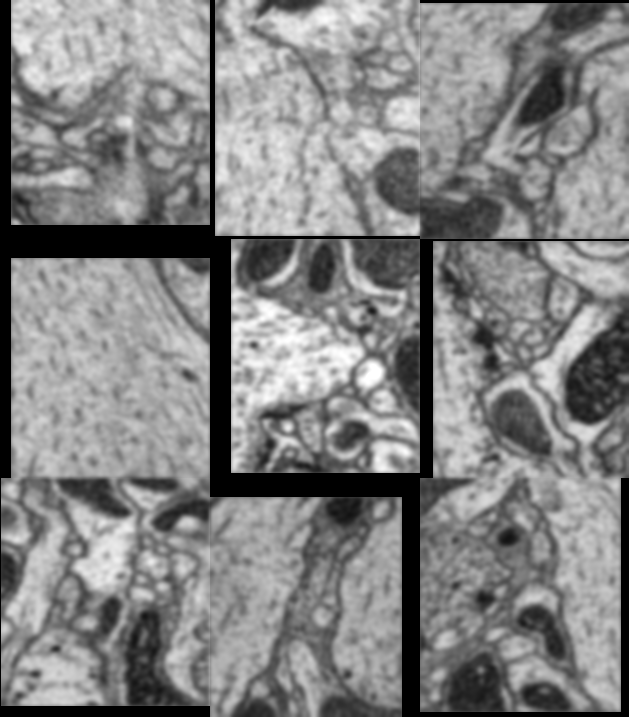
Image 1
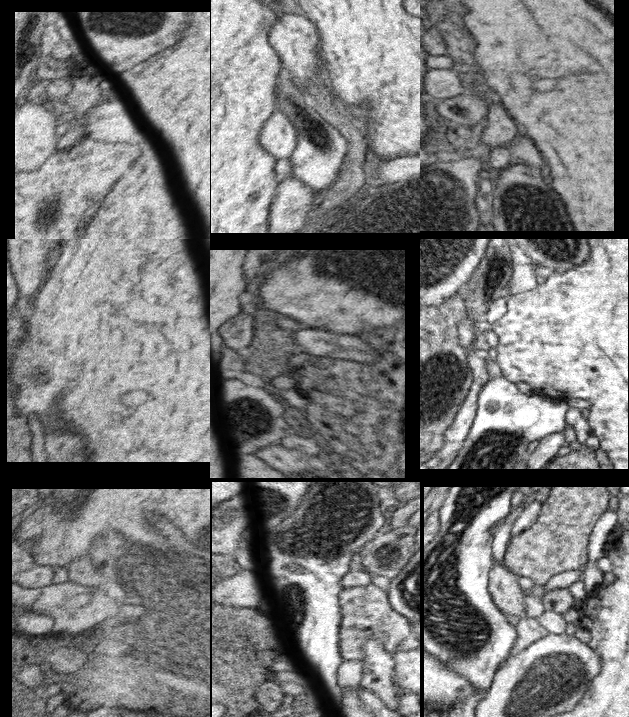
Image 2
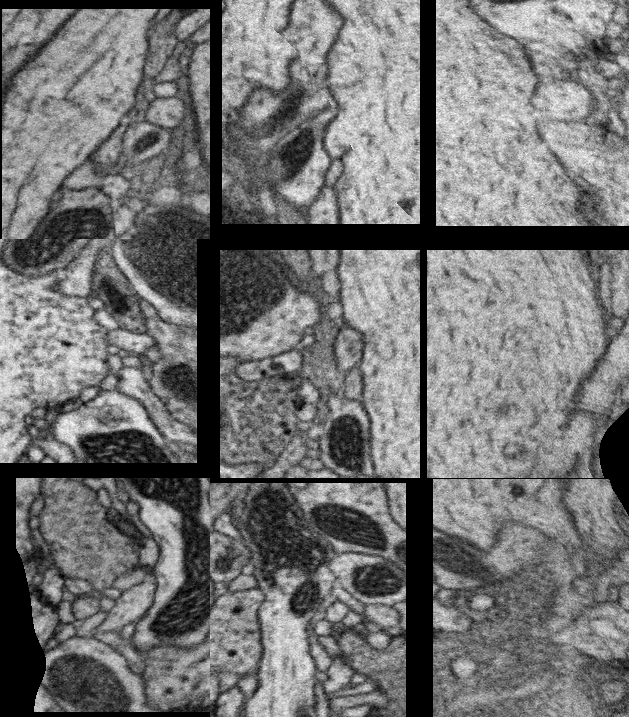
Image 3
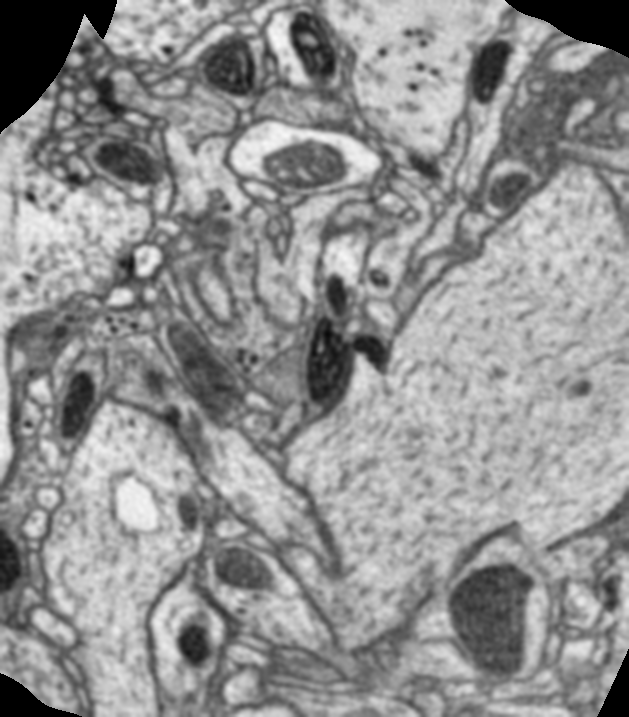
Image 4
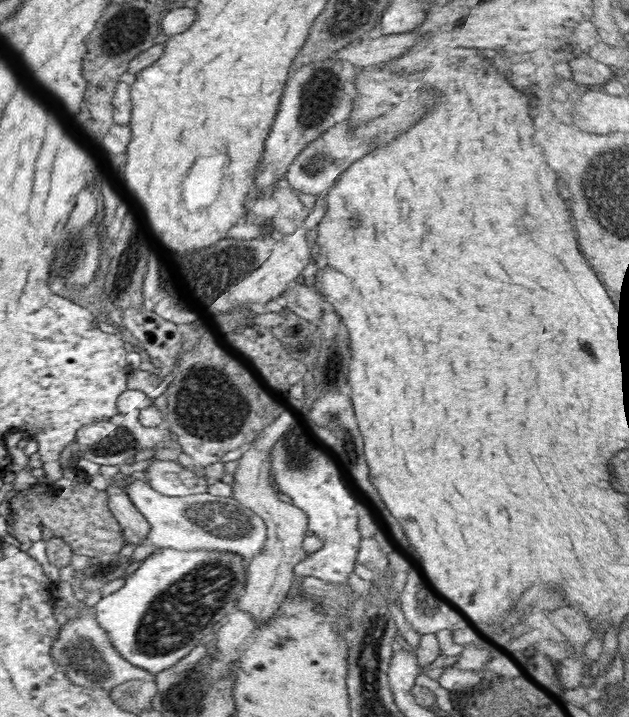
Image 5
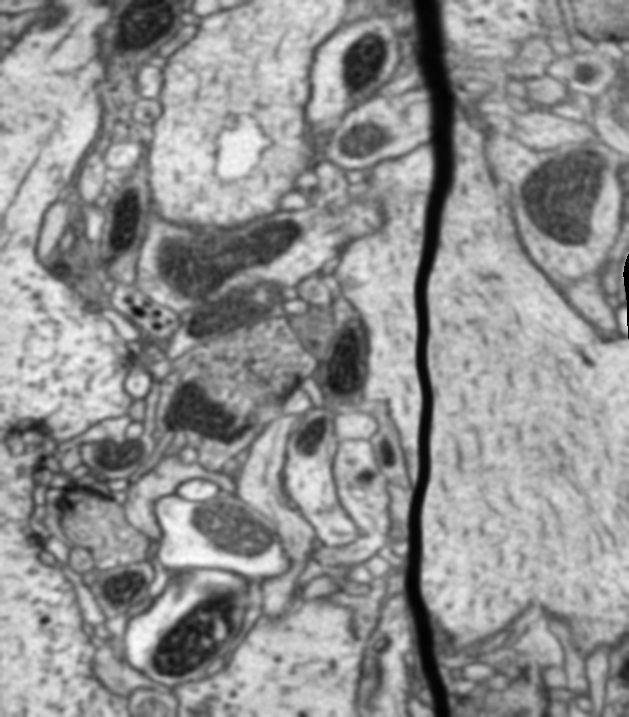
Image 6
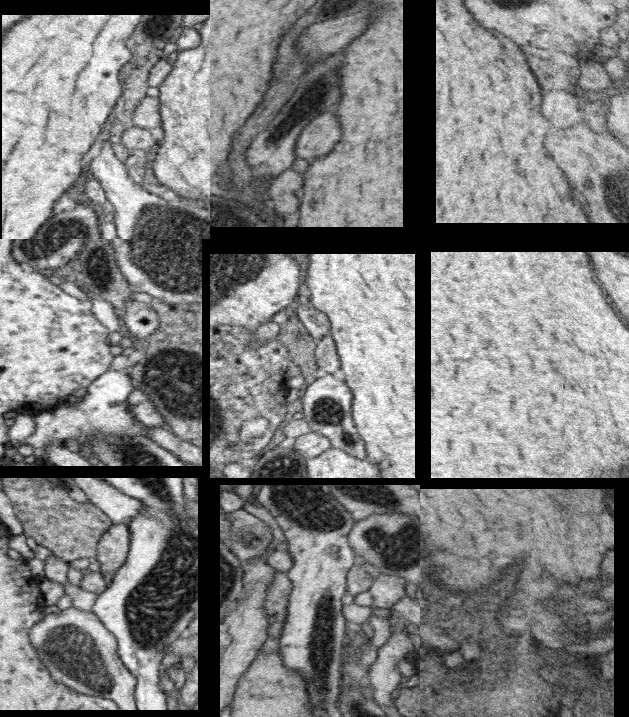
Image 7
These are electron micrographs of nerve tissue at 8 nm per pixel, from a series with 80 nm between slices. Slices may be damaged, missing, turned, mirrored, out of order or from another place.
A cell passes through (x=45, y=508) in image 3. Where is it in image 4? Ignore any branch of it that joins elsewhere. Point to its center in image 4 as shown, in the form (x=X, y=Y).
(x=187, y=120)

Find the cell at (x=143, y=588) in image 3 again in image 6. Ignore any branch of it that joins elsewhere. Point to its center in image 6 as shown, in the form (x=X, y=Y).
(x=163, y=480)

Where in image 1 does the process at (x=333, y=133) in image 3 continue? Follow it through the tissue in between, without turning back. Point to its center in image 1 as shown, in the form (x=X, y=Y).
(x=569, y=135)

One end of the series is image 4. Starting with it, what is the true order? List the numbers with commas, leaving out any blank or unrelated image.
4, 6, 5, 1, 7, 2, 3

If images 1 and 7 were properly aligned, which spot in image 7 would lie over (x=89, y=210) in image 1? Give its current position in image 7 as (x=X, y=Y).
(x=484, y=711)

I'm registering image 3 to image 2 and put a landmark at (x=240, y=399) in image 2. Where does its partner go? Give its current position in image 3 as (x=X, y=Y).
(x=350, y=422)

